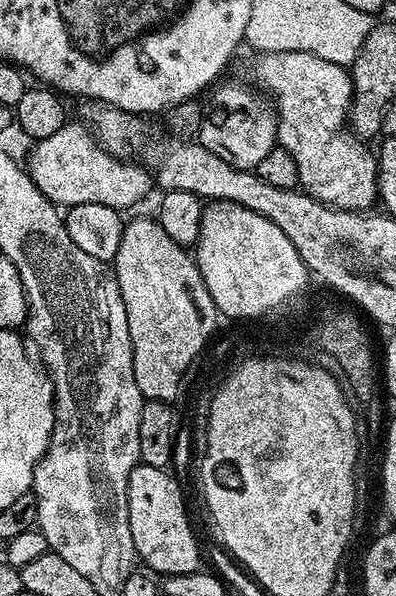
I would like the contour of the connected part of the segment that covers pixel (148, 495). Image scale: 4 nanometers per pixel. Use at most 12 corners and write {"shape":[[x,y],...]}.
{"shape":[[138,463],[127,505],[136,557],[160,577],[200,571],[183,488]]}

